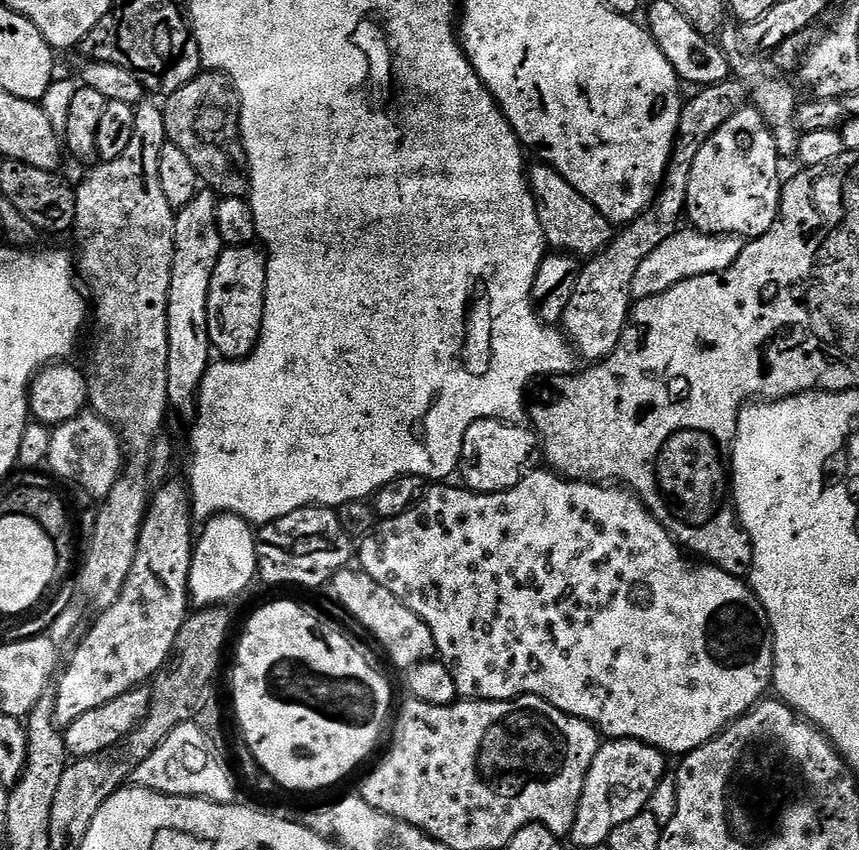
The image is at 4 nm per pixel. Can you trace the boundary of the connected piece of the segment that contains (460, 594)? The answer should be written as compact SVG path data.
M533 470L512 489L498 493L469 491L464 486L451 488L448 482L429 487L409 512L393 520L380 520L376 531L359 541L359 567L430 626L439 659L450 670L450 678L454 678L461 697L513 700L516 696L537 696L567 716L590 722L605 737L641 740L669 757L683 758L710 742L739 716L745 716L765 699L767 692L764 691L772 688L772 634L766 610L741 577L726 574L707 562L689 559L685 549L652 517L643 500L627 487L569 480L558 472L543 471Z

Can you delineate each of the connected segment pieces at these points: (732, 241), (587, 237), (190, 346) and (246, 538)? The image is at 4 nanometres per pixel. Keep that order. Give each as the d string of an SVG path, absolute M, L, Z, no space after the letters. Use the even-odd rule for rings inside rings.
M691 226L681 227L642 266L638 266L636 281L632 283L632 294L636 300L645 300L651 296L670 290L670 286L678 286L678 282L698 278L702 274L718 274L722 270L730 270L734 262L738 262L738 254L742 254L745 237L734 234L711 236Z
M536 162L533 168L531 165L530 187L532 196L536 199L538 218L542 222L544 239L549 249L569 252L571 256L591 258L607 248L614 235L612 221L600 213L598 206L594 206L590 198L578 194L578 190L574 190L574 186L570 186L570 182L566 182L566 178L558 174L558 170L543 162Z
M211 190L197 192L190 202L186 202L186 206L178 209L174 222L174 262L168 295L166 386L169 405L189 418L197 415L200 383L214 356L208 337L210 278L214 278L214 266L218 266L218 258L226 247L222 234L218 234L217 199L217 193Z
M221 514L211 517L204 529L199 529L198 539L192 549L192 565L190 566L190 582L188 583L188 595L191 603L196 606L224 606L235 596L240 596L252 584L252 579L257 579L256 570L256 538L257 533L253 525L240 516Z

